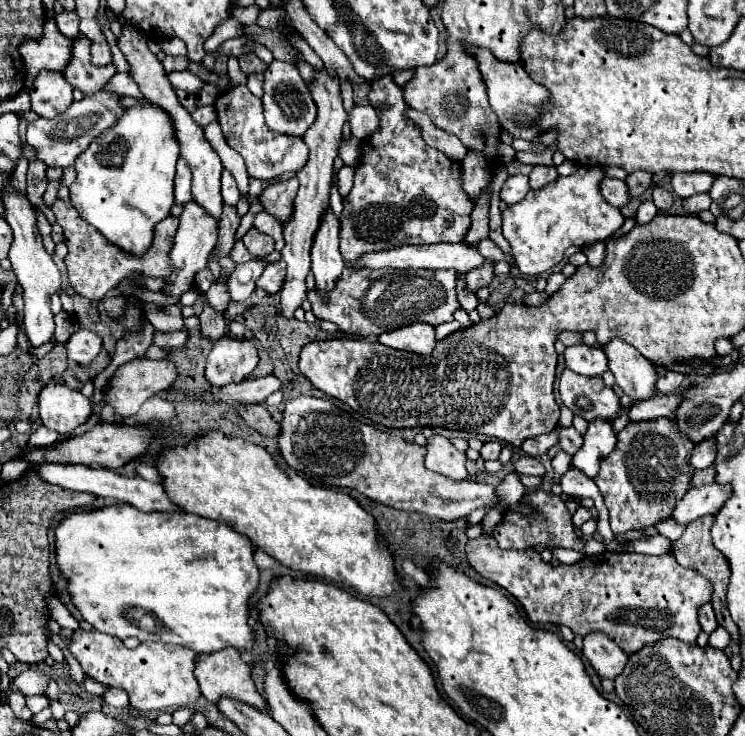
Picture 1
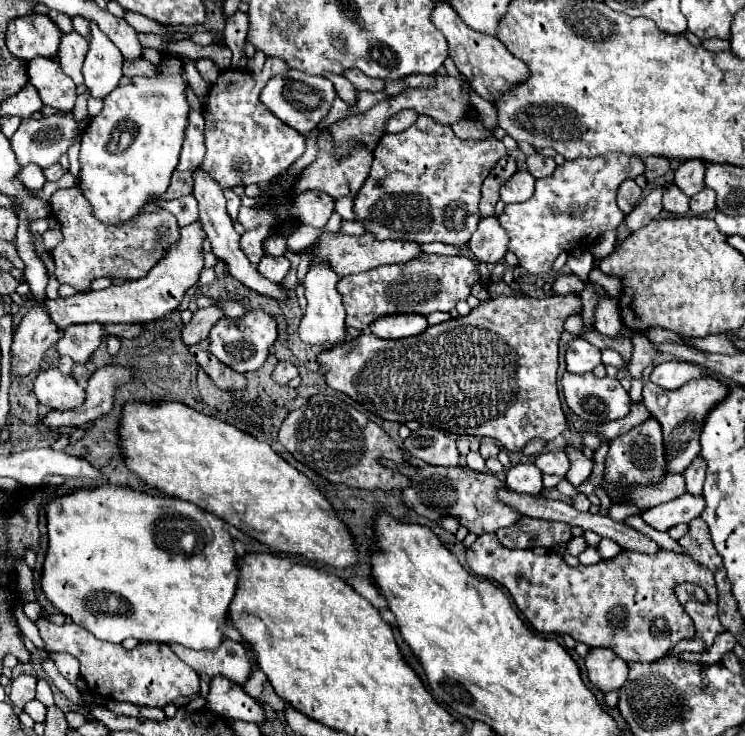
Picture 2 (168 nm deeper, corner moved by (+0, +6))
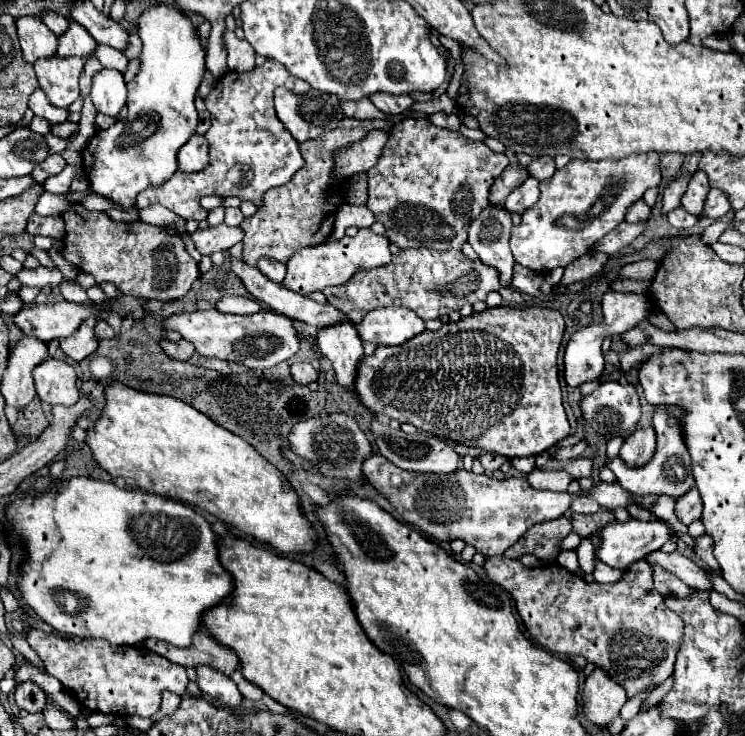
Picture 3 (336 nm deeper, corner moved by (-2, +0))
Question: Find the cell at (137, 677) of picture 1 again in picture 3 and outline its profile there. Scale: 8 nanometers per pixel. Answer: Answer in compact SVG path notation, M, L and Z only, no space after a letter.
M30 629L26 641L40 657L46 673L54 675L88 711L122 717L152 717L160 709L164 691L182 695L188 685L188 675L182 665L170 663L144 647L118 647L106 643L106 639L82 639L80 643L74 643L64 641L56 633L46 635L38 629Z

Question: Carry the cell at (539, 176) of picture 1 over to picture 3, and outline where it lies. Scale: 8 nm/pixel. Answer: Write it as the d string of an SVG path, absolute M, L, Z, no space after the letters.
M538 157L534 159L530 165L528 165L528 173L538 179L538 181L544 181L544 179L550 179L554 175L554 159L552 157Z

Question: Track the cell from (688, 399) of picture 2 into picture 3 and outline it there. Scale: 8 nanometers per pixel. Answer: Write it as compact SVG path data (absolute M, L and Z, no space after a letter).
M660 407L660 409L654 409L654 429L658 431L658 445L656 445L654 457L648 463L644 463L642 467L628 467L626 463L622 463L622 459L616 459L608 465L614 471L618 483L638 499L642 509L648 509L648 511L654 505L654 499L658 499L660 495L670 495L674 499L680 499L682 495L686 495L686 491L690 491L694 487L690 455L686 451L678 421L672 419Z

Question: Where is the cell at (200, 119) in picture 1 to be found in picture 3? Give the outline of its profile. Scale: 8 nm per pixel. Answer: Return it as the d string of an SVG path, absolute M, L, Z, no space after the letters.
M192 135L178 151L180 171L202 171L208 163L208 143L202 135Z

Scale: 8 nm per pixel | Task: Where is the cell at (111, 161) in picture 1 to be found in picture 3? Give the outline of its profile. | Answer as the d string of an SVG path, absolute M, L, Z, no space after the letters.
M172 3L144 9L136 31L142 39L140 71L128 83L128 115L104 131L96 131L82 151L90 189L124 209L136 205L136 195L168 181L176 165L178 149L194 135L198 113L194 97L206 71L206 51L196 27L186 13Z

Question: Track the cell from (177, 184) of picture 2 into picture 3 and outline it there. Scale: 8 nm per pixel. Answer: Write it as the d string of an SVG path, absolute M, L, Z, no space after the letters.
M268 59L262 67L256 67L246 73L230 71L214 89L204 97L206 109L210 111L212 127L204 133L208 141L210 163L198 173L176 171L166 183L158 187L148 187L138 195L136 207L148 207L160 203L180 215L182 219L204 221L208 211L200 207L200 197L218 195L228 197L236 195L242 201L252 201L258 209L262 207L262 197L268 189L286 185L294 173L304 165L304 159L298 149L298 141L282 127L274 111L274 89L286 87L294 93L306 93L310 85L302 79L294 79L282 63Z

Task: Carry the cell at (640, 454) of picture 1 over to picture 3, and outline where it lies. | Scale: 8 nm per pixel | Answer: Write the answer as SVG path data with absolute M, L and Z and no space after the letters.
M652 427L648 429L636 429L622 445L620 457L624 459L626 465L636 467L644 465L646 461L652 459L656 449L656 431Z

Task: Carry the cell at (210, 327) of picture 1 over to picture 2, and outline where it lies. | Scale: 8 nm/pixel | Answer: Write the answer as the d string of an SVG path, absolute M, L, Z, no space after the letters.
M204 339L196 345L190 347L192 357L198 361L198 365L208 373L208 377L216 383L216 387L224 389L224 391L236 391L236 389L246 389L246 377L232 371L230 367L222 365L210 351L208 351L210 341Z

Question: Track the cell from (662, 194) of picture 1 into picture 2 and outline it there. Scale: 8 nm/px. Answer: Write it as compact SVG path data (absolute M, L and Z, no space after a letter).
M672 183L670 187L666 187L664 189L664 197L662 197L662 205L664 205L664 209L666 211L670 211L670 213L674 213L674 215L686 215L688 211L690 211L690 207L688 207L688 197Z

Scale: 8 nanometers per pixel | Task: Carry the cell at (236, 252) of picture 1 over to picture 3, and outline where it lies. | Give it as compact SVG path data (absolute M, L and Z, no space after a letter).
M344 117L342 123L334 131L328 131L326 135L320 135L318 139L300 143L300 153L304 159L308 159L308 163L292 177L290 183L268 191L264 195L266 199L264 199L262 209L240 223L240 229L244 231L244 239L242 239L244 263L256 267L260 257L274 257L286 263L300 249L316 247L324 243L334 231L334 219L336 219L338 209L344 205L344 185L334 183L332 179L334 151L364 139L370 131L390 133L392 125L394 123L388 119L358 121L358 119Z

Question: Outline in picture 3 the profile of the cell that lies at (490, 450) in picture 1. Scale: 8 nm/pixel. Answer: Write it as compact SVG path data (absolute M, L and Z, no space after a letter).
M482 453L482 455L478 455L478 461L480 461L480 465L482 465L484 469L488 469L488 471L496 471L496 469L502 467L502 463L506 463L506 461L510 461L510 459L506 459L504 455Z

